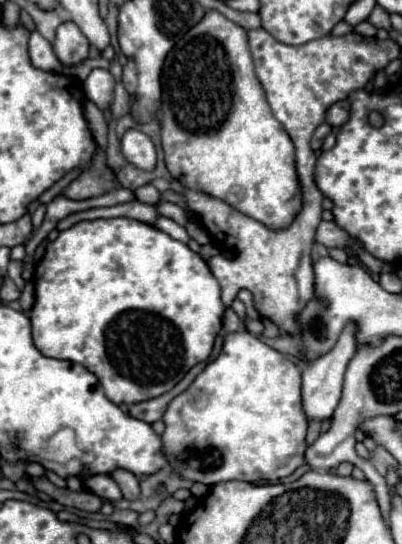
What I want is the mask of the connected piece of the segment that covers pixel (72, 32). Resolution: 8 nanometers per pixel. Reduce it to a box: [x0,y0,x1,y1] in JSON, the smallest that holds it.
[53,21,89,67]

